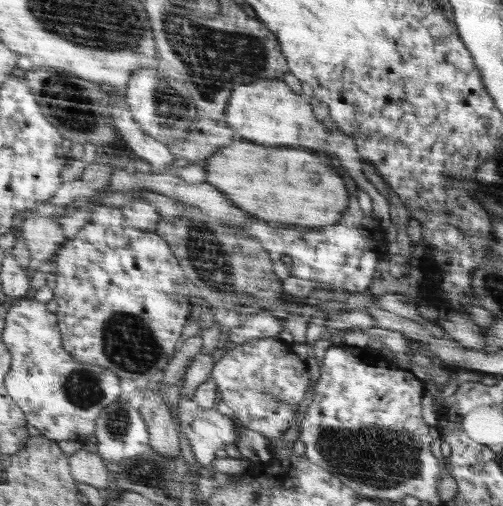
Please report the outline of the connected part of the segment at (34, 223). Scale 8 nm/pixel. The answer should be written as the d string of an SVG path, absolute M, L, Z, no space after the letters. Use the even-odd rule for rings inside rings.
M33 215L22 222L24 243L31 251L30 267L25 275L30 279L46 259L54 257L66 238L61 233L61 225L55 218Z

